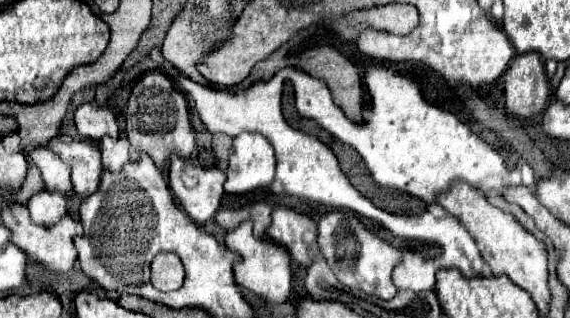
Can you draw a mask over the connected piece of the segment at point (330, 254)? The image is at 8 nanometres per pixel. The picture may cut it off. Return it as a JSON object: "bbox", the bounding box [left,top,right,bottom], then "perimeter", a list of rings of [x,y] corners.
{"bbox":[318,211,402,299],"perimeter":[[[332,211],[324,215],[318,223],[318,243],[322,255],[326,257],[330,269],[334,271],[336,279],[352,289],[360,289],[366,295],[374,295],[378,299],[394,299],[396,287],[392,285],[392,269],[402,261],[402,251],[392,247],[390,243],[382,241],[374,233],[370,233],[364,223],[348,211]]]}

